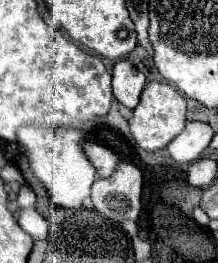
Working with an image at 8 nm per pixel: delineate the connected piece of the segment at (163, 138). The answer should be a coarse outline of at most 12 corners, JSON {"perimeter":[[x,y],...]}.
{"perimeter":[[146,83],[130,133],[146,151],[164,149],[186,123],[186,99]]}

